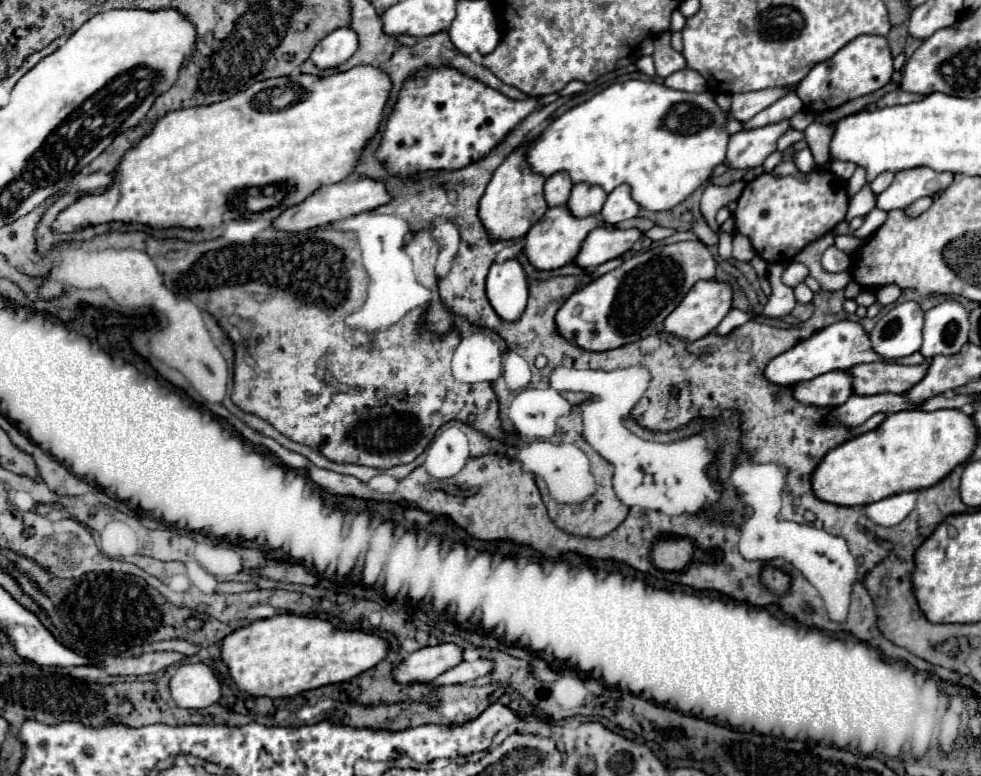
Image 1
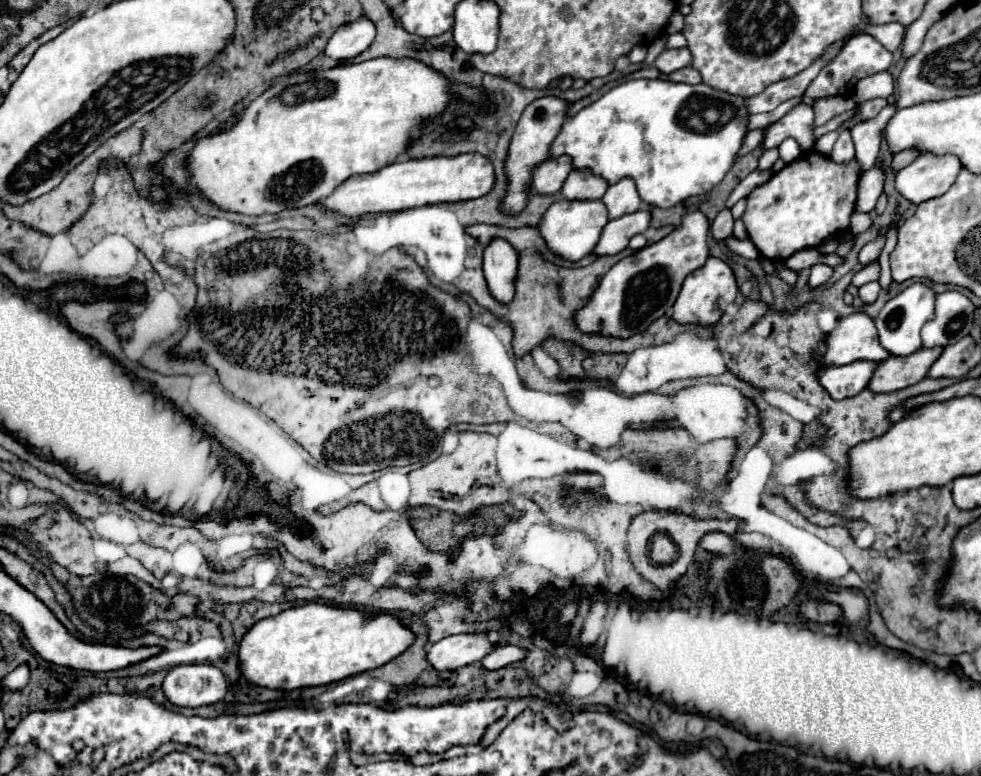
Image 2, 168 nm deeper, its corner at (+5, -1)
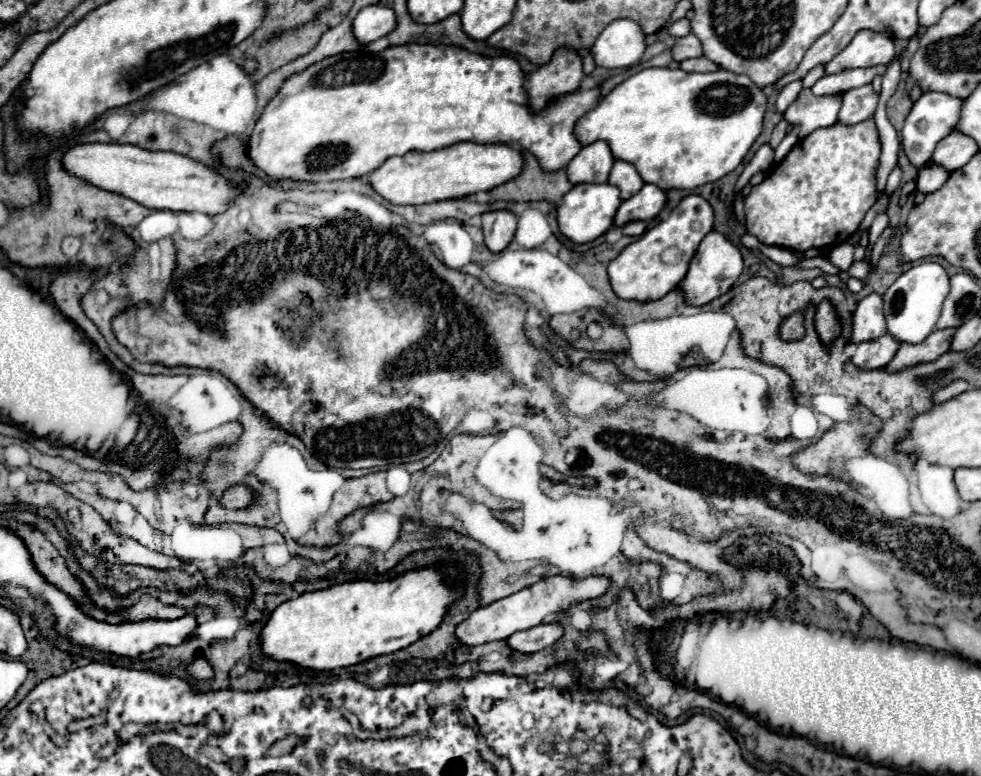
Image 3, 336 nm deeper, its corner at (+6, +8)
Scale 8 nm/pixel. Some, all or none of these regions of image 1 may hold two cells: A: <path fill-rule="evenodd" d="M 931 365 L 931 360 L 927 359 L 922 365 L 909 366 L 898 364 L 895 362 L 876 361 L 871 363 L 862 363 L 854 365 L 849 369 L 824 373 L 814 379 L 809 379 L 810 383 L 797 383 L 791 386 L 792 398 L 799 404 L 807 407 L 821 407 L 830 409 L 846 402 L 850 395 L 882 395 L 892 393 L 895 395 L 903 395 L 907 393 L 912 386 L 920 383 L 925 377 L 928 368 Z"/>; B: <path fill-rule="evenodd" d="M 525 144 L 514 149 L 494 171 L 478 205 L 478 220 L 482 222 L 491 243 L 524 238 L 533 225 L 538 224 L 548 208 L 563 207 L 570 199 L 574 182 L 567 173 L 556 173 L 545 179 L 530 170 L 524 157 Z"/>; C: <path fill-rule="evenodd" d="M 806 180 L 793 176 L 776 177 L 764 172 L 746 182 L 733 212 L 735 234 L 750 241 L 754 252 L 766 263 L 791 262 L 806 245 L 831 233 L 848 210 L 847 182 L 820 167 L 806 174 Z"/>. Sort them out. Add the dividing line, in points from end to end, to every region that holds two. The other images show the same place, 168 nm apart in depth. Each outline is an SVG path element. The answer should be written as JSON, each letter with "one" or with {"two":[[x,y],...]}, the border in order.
{"A":{"two":[[845,370],[850,377],[850,387],[854,393]]},"B":{"two":[[546,179],[543,186],[543,197],[548,207]]},"C":"one"}

